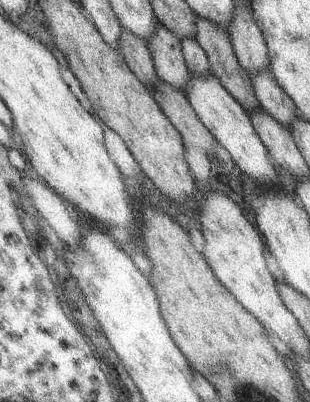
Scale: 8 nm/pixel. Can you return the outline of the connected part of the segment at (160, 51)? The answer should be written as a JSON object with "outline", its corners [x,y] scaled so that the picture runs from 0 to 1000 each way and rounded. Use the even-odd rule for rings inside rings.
{"outline":[[[510,57],[474,102],[474,114],[506,192],[594,229],[613,182],[590,144],[584,97]]]}

